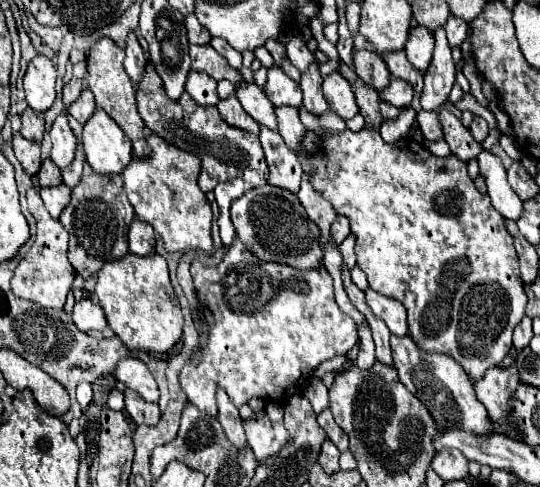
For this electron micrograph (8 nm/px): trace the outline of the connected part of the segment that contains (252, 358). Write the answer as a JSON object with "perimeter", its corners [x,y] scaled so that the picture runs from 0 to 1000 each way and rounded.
{"perimeter":[[[435,485],[417,530],[398,550],[383,550],[372,538],[354,538],[354,567],[365,595],[372,641],[387,665],[383,706],[372,715],[372,743],[365,752],[343,747],[331,764],[331,784],[350,825],[357,825],[376,850],[402,858],[398,809],[413,797],[428,825],[443,838],[465,817],[491,817],[524,830],[535,813],[561,801],[580,760],[628,727],[643,727],[661,706],[657,661],[631,641],[617,604],[617,575],[602,550],[561,559],[528,542],[483,538],[461,517]]]}

